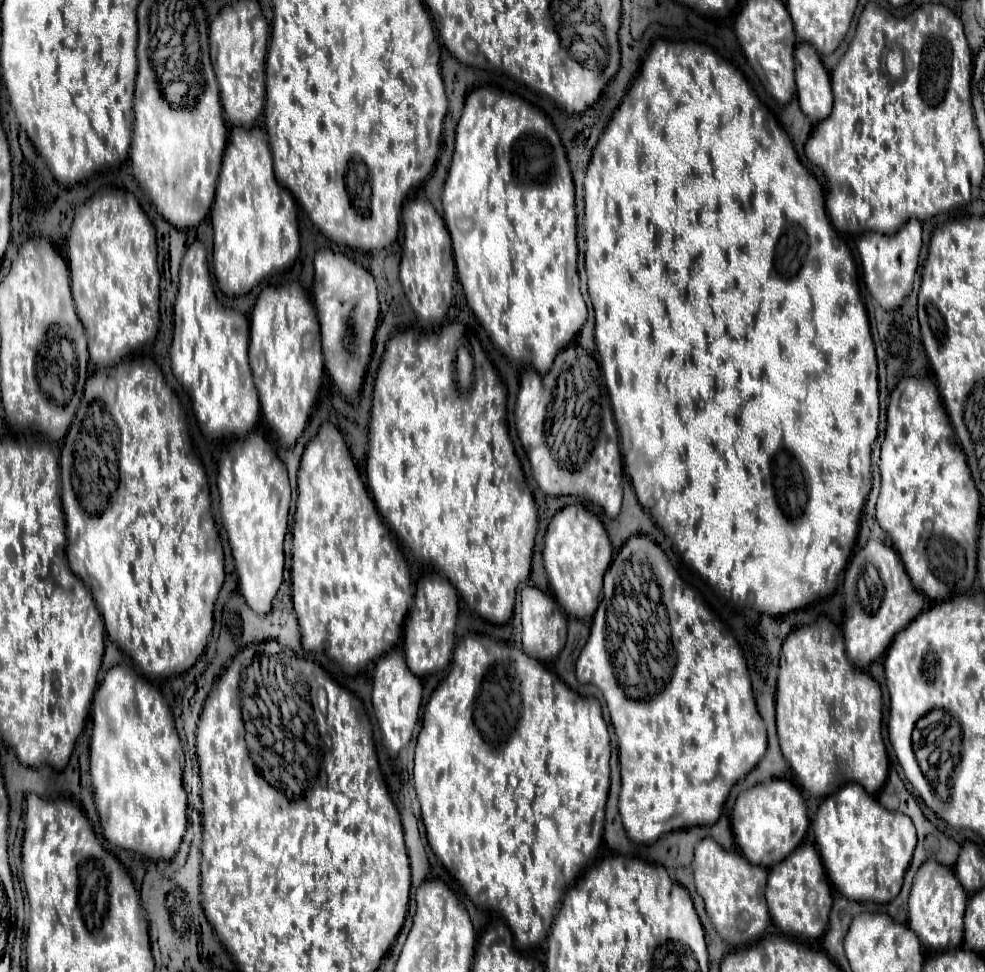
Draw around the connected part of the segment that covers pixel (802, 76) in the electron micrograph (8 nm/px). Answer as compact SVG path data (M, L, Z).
M802 44L794 52L796 92L800 110L814 122L824 120L832 112L832 86L812 44Z

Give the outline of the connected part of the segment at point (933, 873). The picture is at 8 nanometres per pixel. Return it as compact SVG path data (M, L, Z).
M926 860L916 872L910 888L908 926L926 948L940 952L954 950L962 944L966 902L968 902L968 894L964 892L964 888L960 888L954 870L944 868L944 864L936 864L936 860Z

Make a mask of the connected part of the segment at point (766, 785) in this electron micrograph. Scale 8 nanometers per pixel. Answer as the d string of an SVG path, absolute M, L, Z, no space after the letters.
M784 778L756 784L742 792L732 810L732 832L746 860L756 866L774 866L784 860L804 838L808 830L806 802L796 784Z

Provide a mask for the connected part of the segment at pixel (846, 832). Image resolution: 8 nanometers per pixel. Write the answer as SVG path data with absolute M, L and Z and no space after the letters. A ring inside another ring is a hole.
M846 784L826 796L812 822L818 852L830 882L848 900L892 902L916 848L916 828L910 816L886 810L860 784Z

